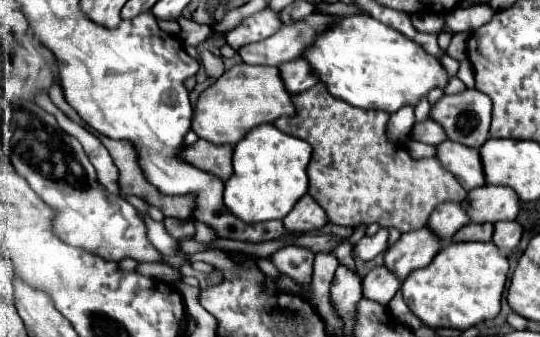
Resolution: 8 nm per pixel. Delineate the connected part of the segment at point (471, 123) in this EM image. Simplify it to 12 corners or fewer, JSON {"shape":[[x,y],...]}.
{"shape":[[477,88],[443,94],[429,118],[453,142],[481,148],[491,98]]}

